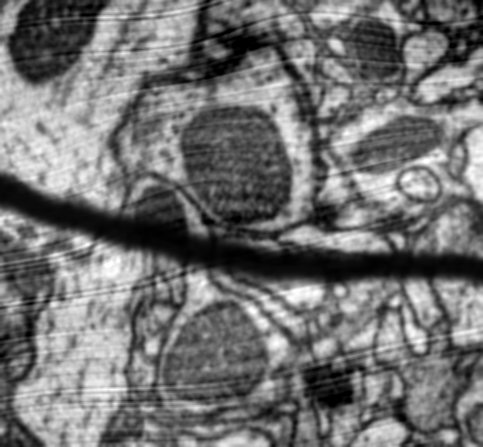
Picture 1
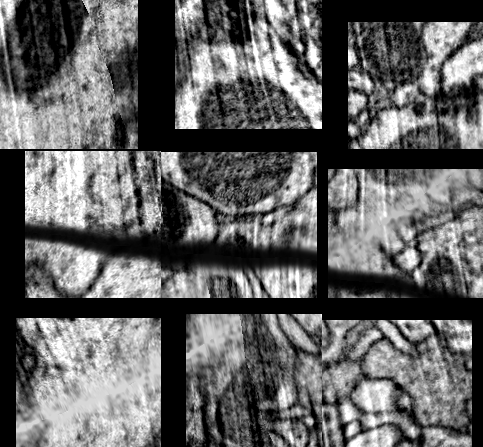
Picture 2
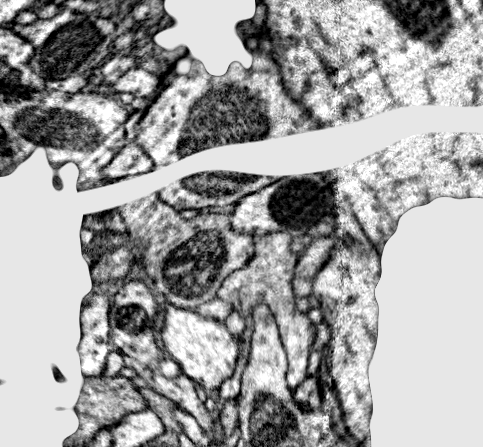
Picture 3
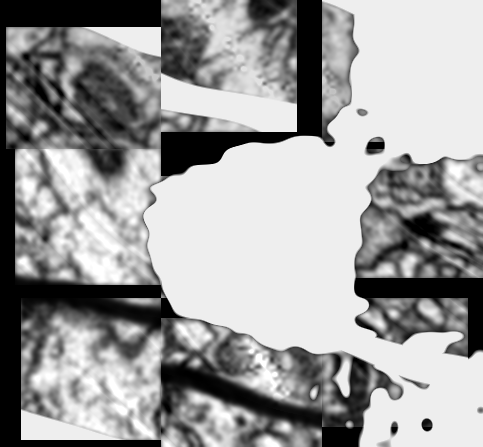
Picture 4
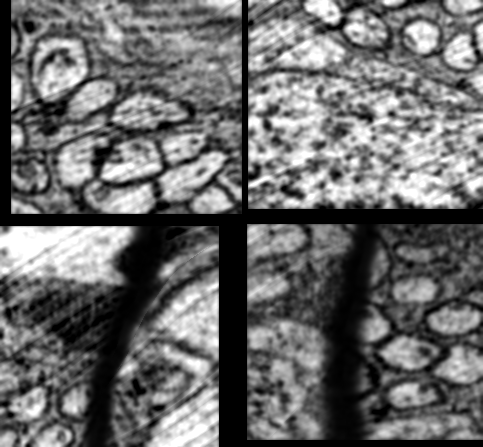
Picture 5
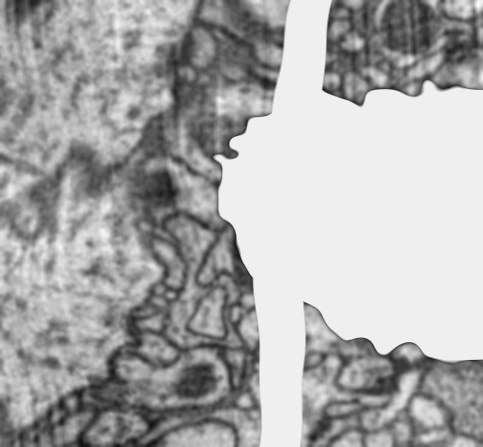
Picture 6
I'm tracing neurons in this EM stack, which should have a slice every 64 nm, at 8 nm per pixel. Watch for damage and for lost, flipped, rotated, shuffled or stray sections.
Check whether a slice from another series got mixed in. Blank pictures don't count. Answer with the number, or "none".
5

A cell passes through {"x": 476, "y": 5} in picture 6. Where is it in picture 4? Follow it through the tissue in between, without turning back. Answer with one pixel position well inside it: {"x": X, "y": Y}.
{"x": 190, "y": 332}

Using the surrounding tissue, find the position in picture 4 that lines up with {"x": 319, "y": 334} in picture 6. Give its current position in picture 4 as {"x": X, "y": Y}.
{"x": 474, "y": 196}

